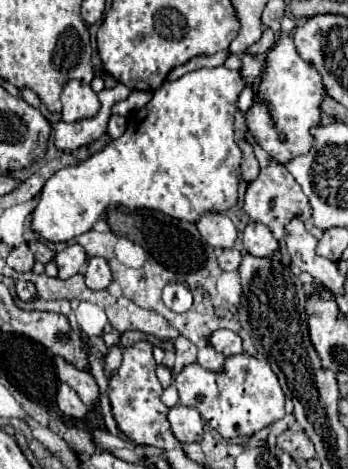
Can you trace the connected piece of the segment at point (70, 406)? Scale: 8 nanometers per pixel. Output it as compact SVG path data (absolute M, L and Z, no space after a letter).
M66 383L60 385L56 401L58 401L60 411L64 415L68 415L68 417L74 417L74 419L82 419L86 415L86 411L88 411L86 405L82 403L82 399L78 397L78 393L72 387L68 387Z

